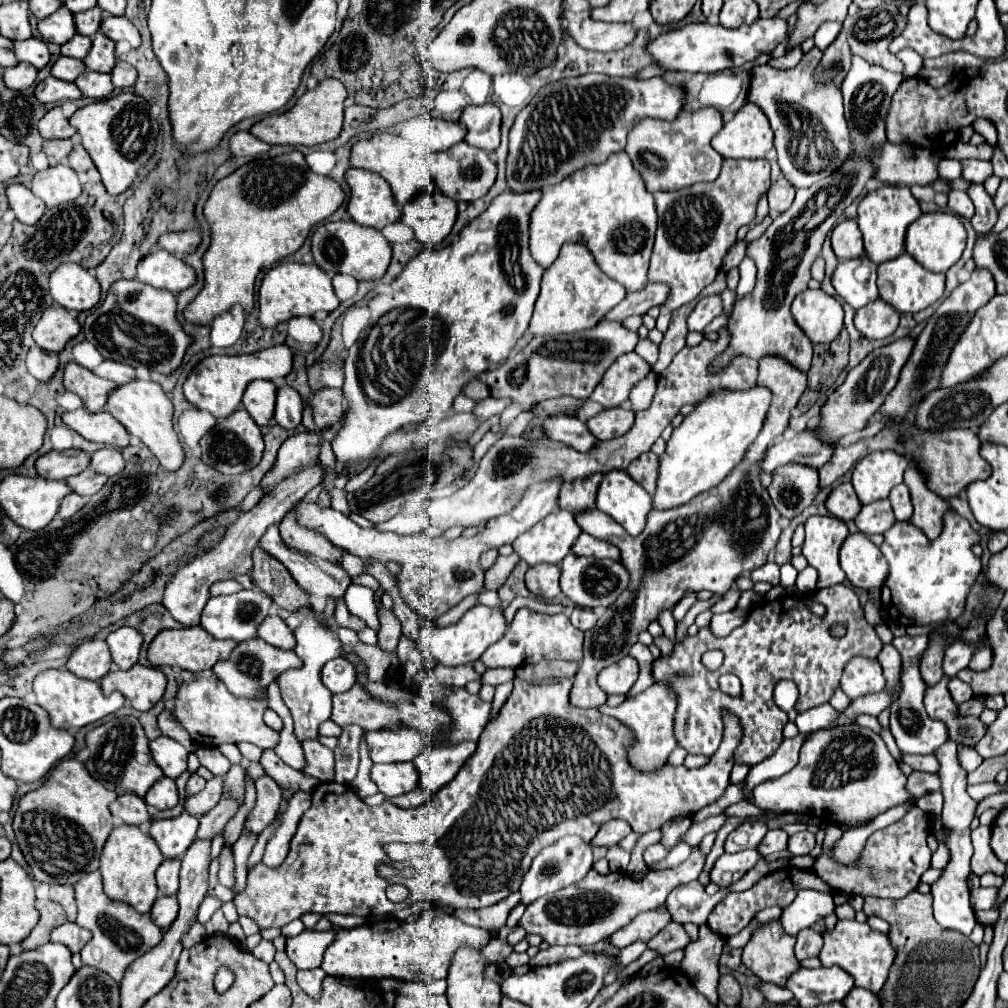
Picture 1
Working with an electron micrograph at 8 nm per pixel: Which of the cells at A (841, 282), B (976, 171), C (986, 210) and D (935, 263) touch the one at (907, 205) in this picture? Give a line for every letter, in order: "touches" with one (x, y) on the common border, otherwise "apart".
A: touches (870, 259)
B: apart
C: apart
D: touches (907, 227)

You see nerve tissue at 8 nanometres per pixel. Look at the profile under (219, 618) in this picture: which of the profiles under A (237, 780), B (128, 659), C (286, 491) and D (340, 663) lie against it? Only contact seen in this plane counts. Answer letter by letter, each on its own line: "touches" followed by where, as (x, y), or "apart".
A: apart
B: apart
C: touches (202, 610)
D: apart

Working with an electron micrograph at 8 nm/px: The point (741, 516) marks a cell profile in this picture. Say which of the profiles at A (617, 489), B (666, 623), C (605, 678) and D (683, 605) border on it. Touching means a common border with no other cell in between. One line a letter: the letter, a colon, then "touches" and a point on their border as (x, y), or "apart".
A: touches (620, 523)
B: touches (662, 610)
C: touches (605, 667)
D: touches (683, 595)

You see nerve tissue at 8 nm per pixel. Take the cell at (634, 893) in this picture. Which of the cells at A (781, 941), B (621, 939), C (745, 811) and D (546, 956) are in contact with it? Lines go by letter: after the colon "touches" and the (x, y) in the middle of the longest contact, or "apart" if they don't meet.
A: apart
B: touches (634, 917)
C: touches (702, 867)
D: touches (569, 944)

